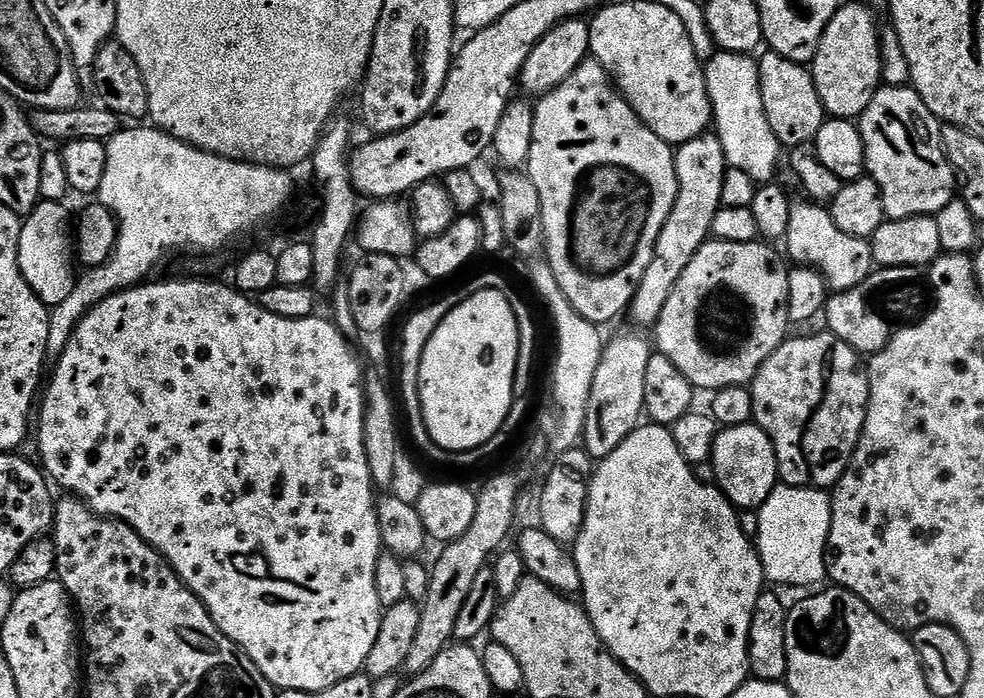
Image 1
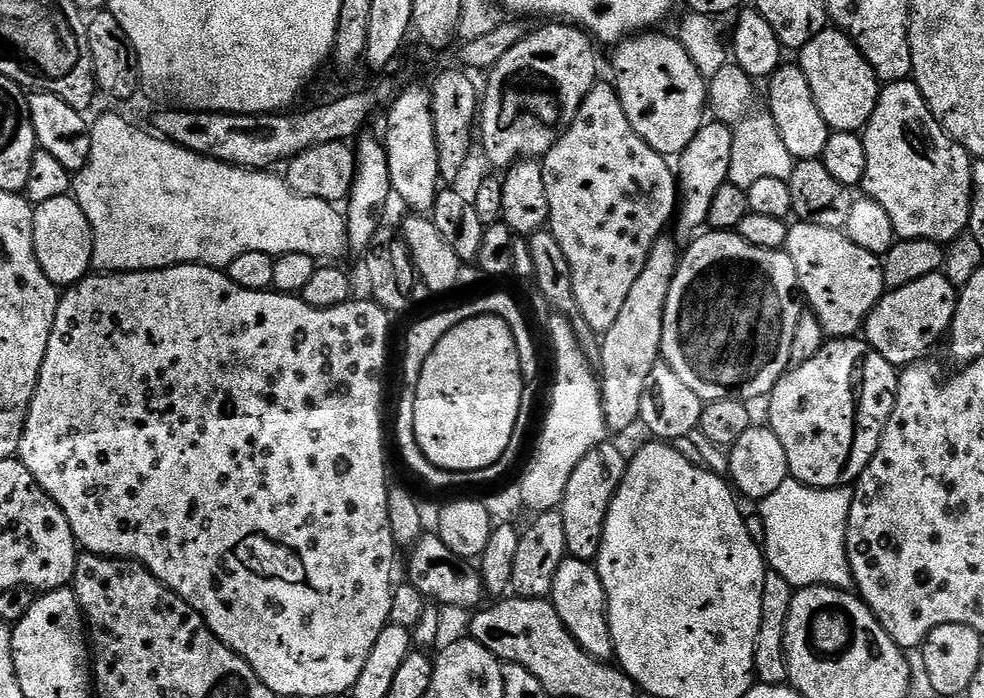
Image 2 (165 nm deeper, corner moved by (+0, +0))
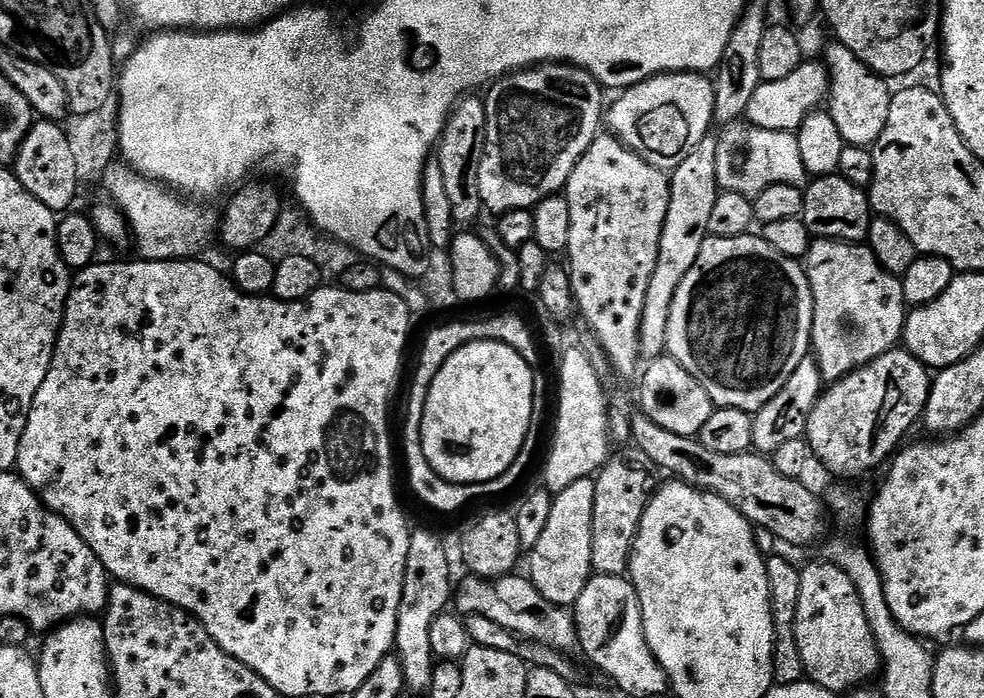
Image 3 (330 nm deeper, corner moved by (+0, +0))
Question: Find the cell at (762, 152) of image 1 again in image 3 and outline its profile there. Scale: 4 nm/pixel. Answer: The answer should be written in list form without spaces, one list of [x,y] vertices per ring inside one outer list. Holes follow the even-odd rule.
[[[751,126],[738,127],[725,127],[721,131],[724,133],[715,137],[717,189],[751,198],[775,184],[799,185],[800,179],[805,179],[806,173],[793,133],[762,130]]]

